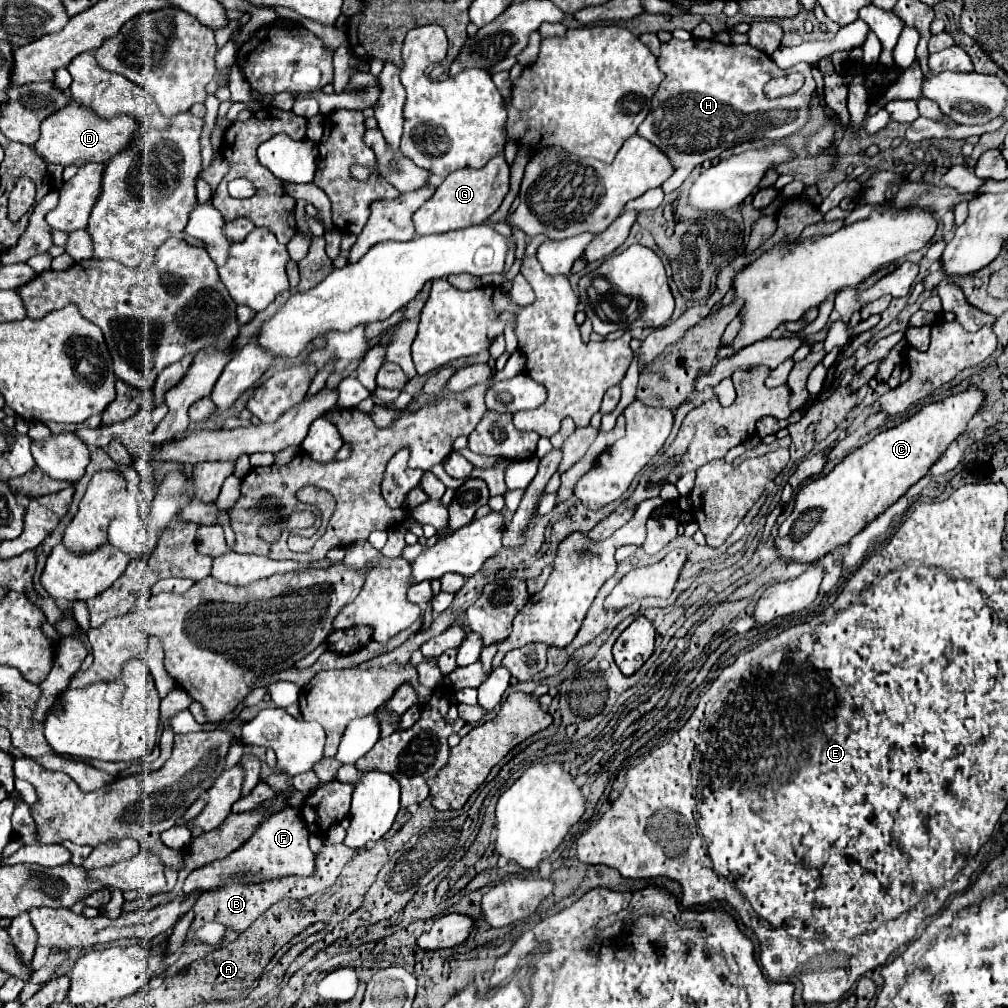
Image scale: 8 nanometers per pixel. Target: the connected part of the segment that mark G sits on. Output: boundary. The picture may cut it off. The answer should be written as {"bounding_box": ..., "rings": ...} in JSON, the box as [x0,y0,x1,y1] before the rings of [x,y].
{"bounding_box":[413,155,509,235],"rings":[[[505,155],[493,157],[481,169],[459,169],[451,173],[451,177],[447,177],[437,187],[433,197],[415,211],[413,215],[415,233],[431,235],[431,233],[447,233],[447,231],[479,225],[499,209],[507,191],[509,191],[509,165]]]}

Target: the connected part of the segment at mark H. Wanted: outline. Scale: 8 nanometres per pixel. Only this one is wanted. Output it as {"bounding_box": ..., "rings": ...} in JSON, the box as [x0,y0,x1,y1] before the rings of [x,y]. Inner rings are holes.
{"bounding_box":[637,37,815,193],"rings":[[[693,37],[689,41],[671,39],[669,43],[661,45],[661,55],[657,57],[657,65],[665,73],[665,81],[657,89],[653,103],[651,103],[651,111],[649,111],[647,119],[639,125],[637,133],[643,139],[651,141],[655,147],[659,147],[673,165],[673,175],[661,185],[661,189],[665,193],[675,191],[697,165],[701,165],[707,159],[719,157],[725,149],[737,147],[747,141],[757,141],[757,139],[765,139],[771,143],[771,141],[779,141],[779,139],[799,131],[807,121],[809,99],[811,99],[811,93],[815,91],[815,79],[813,79],[811,67],[807,63],[797,63],[783,71],[771,61],[769,55],[765,55],[759,49],[753,49],[747,43],[743,43],[743,45],[731,43],[726,47],[722,43],[709,39],[697,39],[697,37]],[[789,73],[803,73],[803,77],[805,77],[803,87],[797,93],[791,93],[791,95],[785,95],[779,99],[769,99],[763,91],[767,81],[789,75]]]}

